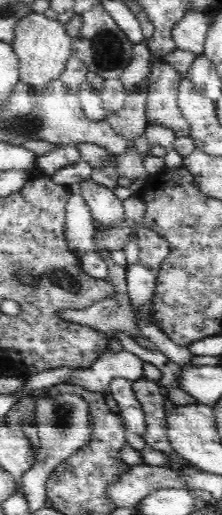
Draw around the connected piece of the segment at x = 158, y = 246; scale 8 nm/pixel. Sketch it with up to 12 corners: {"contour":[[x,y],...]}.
{"contour":[[137,224],[142,266],[158,271],[169,242]]}

